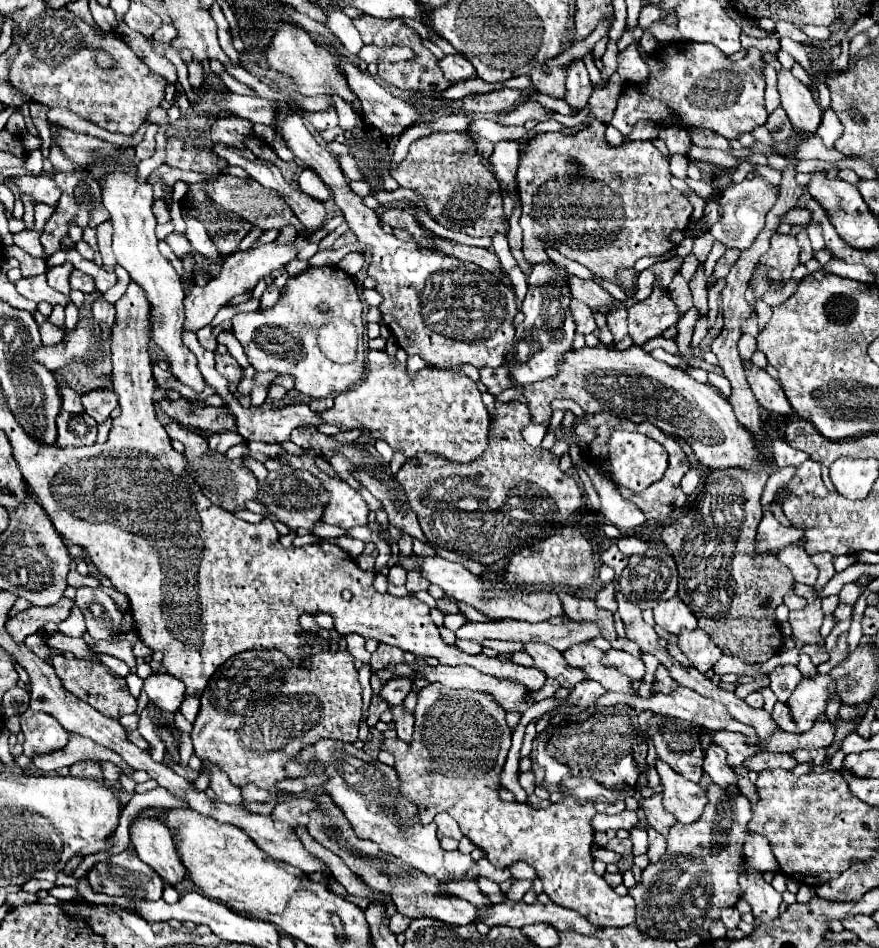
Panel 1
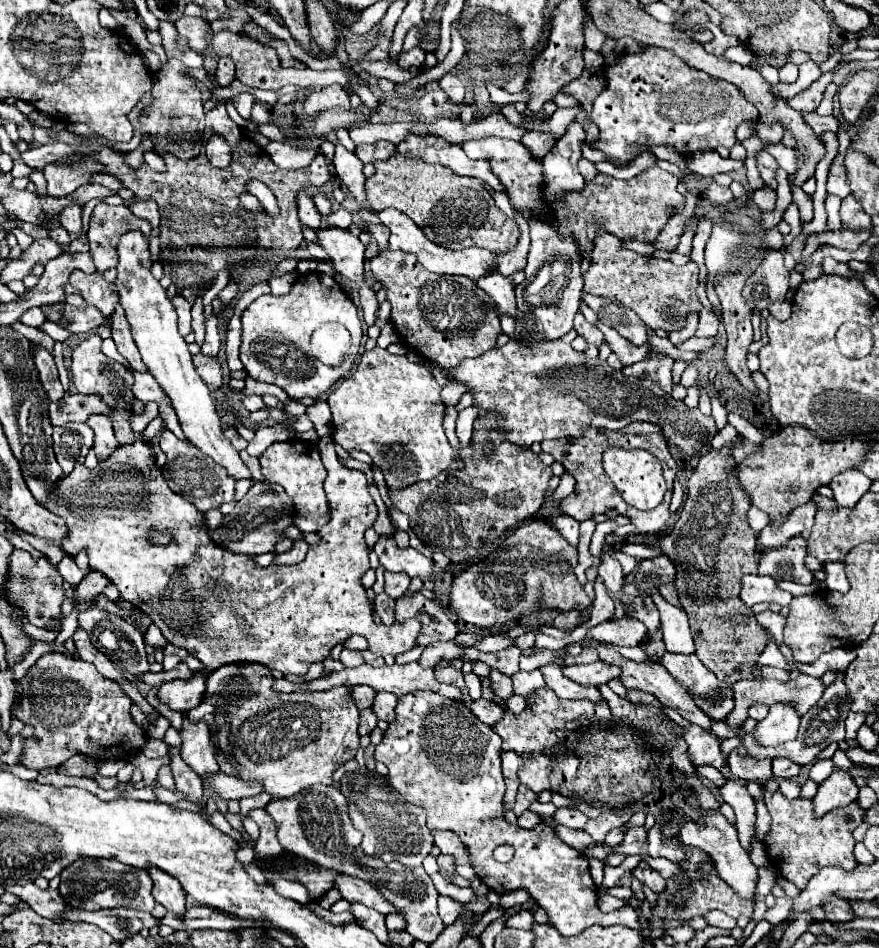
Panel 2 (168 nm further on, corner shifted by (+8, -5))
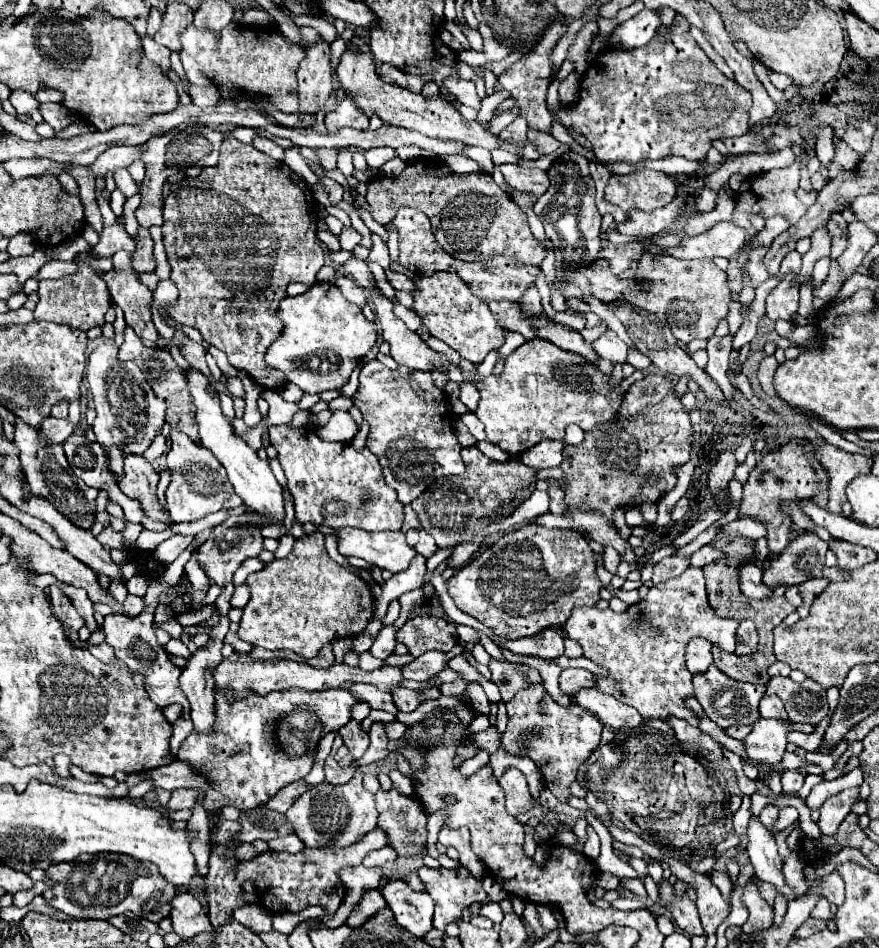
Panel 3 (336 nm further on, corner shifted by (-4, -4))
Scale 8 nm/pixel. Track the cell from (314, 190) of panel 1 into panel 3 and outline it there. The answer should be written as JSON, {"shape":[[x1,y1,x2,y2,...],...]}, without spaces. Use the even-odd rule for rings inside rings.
{"shape":[[321,229,321,231,317,233,317,237,319,237,329,249,333,249,333,251,341,249,341,247,339,247,339,239,337,239,337,235,333,235,329,229]]}

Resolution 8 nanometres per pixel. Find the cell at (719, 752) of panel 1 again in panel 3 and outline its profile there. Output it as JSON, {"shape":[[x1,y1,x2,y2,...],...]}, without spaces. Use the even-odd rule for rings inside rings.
{"shape":[[755,815,749,821,749,847,747,847,747,853,749,853,751,865,755,869,755,875,761,881,773,883,783,895,787,895,789,901,795,899,795,893,783,881,783,873,781,873,783,861,779,859,777,843,775,843,773,835,769,833,769,829]]}

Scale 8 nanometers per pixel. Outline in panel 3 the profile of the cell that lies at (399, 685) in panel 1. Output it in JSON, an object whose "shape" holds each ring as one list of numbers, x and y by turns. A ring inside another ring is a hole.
{"shape":[[333,689,333,691,281,691,281,693,269,693,265,697,261,695,249,695,249,699,237,699,229,703,227,699,221,699,215,691,215,711,217,711,217,731,213,739,209,735,197,735,191,733,179,747,177,759,189,761,197,771,205,771,211,783,217,785,213,791,193,791,193,789,177,789,171,793,169,809,193,809,193,803,197,797,203,797,203,807,223,807,223,805,235,805,241,811,255,809,269,801,281,787,287,783,303,779,313,761,309,757,301,759,289,759,281,749,277,747,277,741,273,737,275,721,283,717,285,713,291,713,295,707,315,711,317,717,323,723,325,733,337,731,351,719,353,705,361,703,351,691,347,689]]}

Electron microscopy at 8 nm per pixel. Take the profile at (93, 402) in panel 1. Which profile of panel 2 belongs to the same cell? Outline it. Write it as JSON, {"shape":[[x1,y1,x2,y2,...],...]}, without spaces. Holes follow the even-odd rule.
{"shape":[[97,414,97,416,91,416,87,420,87,424,95,432,95,446,93,446,93,450,97,454,97,460,107,460,111,456,111,452,115,452,115,448,119,446,117,438,113,434,113,428,111,428,111,420,105,420,103,414]]}

